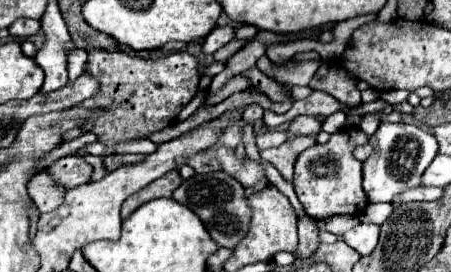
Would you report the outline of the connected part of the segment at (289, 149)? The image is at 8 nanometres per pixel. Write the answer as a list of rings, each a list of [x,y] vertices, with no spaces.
[[[295,136],[291,140],[285,140],[281,146],[277,148],[267,148],[261,152],[261,158],[269,160],[277,170],[279,174],[291,182],[293,180],[293,164],[297,160],[297,156],[307,150],[309,146],[313,146],[317,142],[315,136]]]

